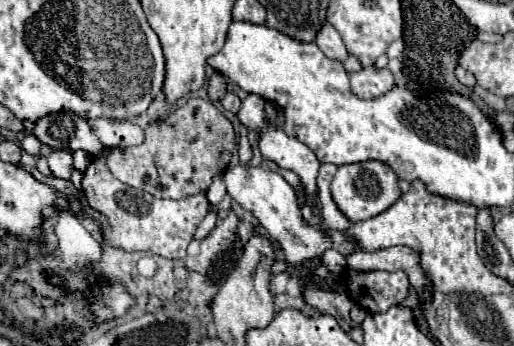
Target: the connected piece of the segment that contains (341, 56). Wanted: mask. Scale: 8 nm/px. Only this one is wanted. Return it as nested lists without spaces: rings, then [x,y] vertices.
[[[326,23],[322,29],[320,29],[320,35],[316,35],[316,45],[322,49],[322,53],[330,59],[336,59],[336,61],[346,61],[348,57],[348,51],[346,51],[346,45],[342,41],[342,37],[338,35],[338,31]]]

